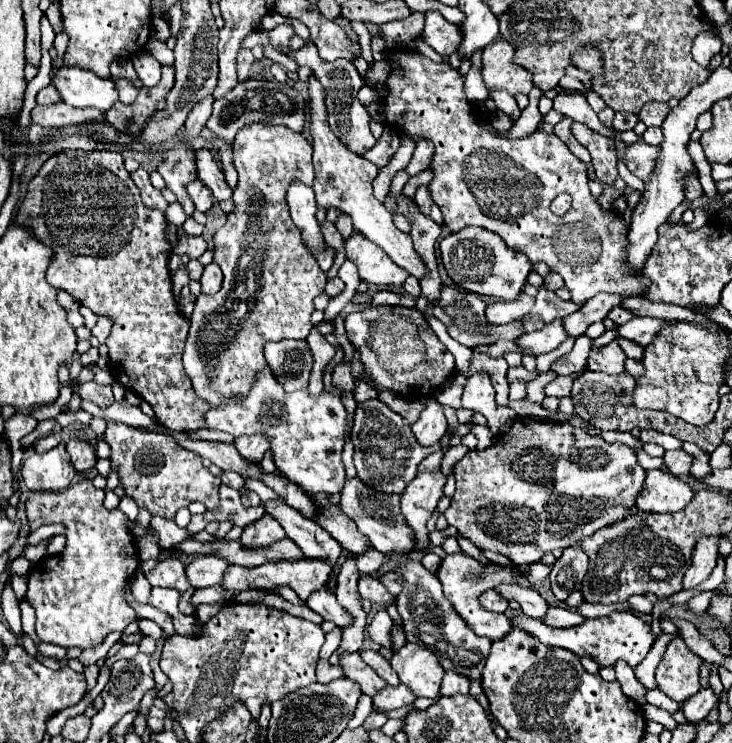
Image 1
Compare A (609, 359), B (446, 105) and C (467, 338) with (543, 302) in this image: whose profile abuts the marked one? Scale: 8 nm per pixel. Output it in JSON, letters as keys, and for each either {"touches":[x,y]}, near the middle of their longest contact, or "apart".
{"A":"apart","B":{"touches":[576,302]},"C":{"touches":[523,326]}}

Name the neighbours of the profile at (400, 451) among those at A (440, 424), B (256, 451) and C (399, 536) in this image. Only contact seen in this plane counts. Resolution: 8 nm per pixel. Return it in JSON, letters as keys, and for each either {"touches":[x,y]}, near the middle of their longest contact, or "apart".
{"A":{"touches":[420,441]},"B":"apart","C":{"touches":[376,489]}}

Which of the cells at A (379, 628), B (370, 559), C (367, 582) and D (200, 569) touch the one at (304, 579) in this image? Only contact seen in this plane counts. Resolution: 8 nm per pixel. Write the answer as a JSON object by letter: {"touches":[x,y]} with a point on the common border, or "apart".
{"A":"apart","B":"apart","C":"apart","D":{"touches":[224,573]}}

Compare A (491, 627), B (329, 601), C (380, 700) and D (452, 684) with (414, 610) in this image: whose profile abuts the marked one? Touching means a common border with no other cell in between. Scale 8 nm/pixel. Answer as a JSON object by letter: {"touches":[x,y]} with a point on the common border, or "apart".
{"A":{"touches":[459,613]},"B":"apart","C":"apart","D":{"touches":[460,673]}}

